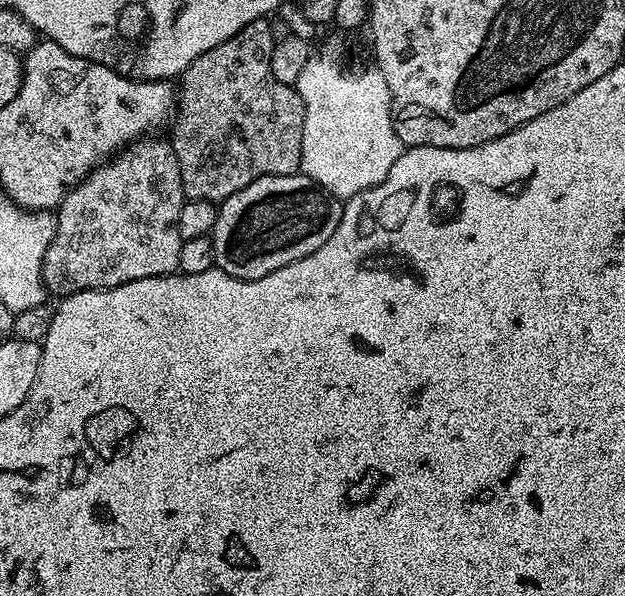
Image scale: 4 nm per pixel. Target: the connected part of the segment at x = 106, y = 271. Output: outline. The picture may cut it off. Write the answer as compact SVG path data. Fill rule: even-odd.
M143 137L137 143L130 144L125 151L114 156L113 159L97 166L82 182L71 187L62 199L62 204L56 209L58 228L52 237L52 245L48 245L48 253L44 253L44 265L42 266L42 286L47 292L58 294L58 297L75 295L78 291L103 291L105 287L119 287L128 281L140 281L144 277L160 277L161 275L173 275L178 271L180 261L180 209L186 204L186 194L182 192L180 181L180 165L176 161L176 153L173 146L162 137Z

